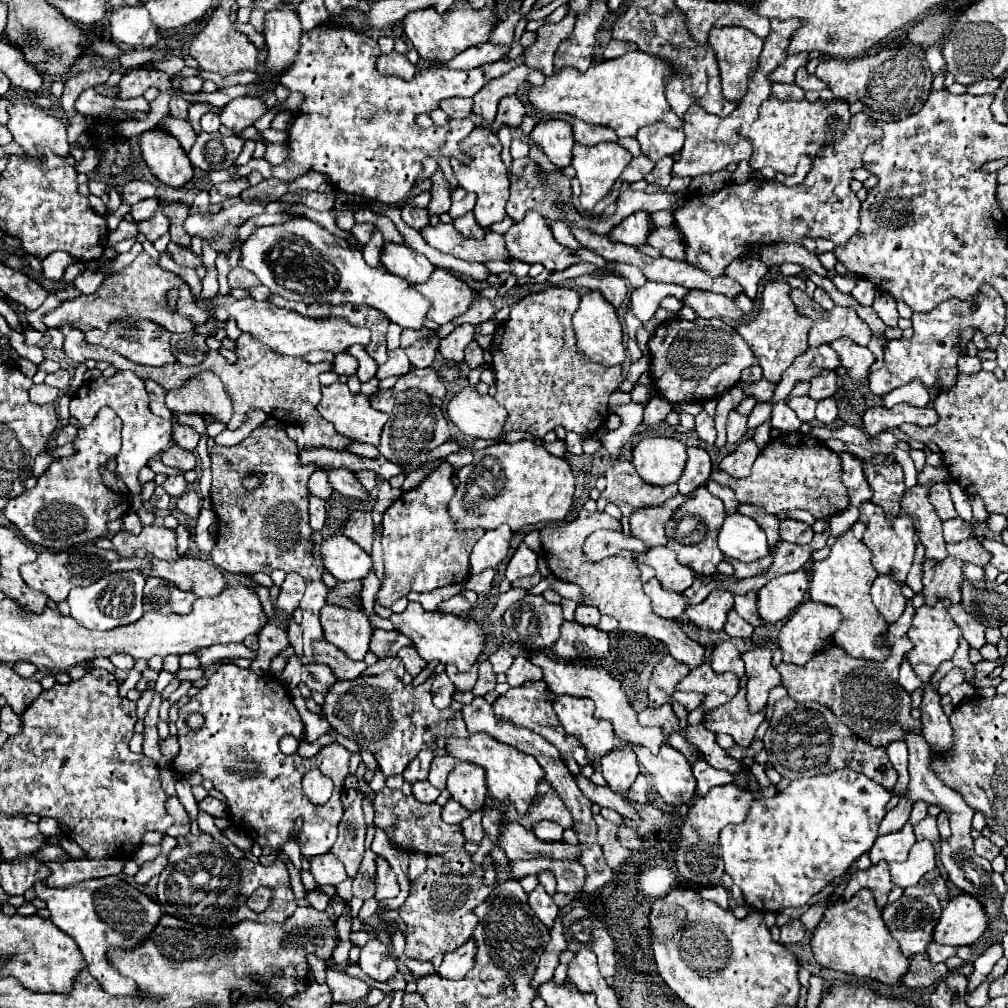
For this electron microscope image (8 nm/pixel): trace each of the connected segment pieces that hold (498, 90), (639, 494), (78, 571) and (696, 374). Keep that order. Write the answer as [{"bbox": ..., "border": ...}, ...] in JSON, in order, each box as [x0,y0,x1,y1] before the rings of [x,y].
[{"bbox":[473,64,537,122],"border":[[[521,64],[521,66],[513,68],[513,72],[507,72],[505,76],[497,78],[497,80],[491,80],[489,84],[485,84],[473,96],[473,112],[481,114],[487,122],[493,122],[493,118],[497,114],[499,100],[503,96],[507,96],[507,94],[515,94],[517,88],[527,82],[527,74],[533,72],[533,70],[537,70],[537,68]]]},{"bbox":[597,460,677,516],"border":[[[617,460],[607,472],[607,488],[601,492],[597,500],[599,510],[603,510],[609,502],[619,506],[623,516],[629,516],[635,508],[641,506],[659,506],[665,500],[677,494],[677,484],[669,486],[653,486],[647,484],[629,460]]]},{"bbox":[21,544,150,602],"border":[[[93,544],[83,546],[79,552],[41,552],[35,562],[21,566],[21,576],[27,582],[29,588],[39,590],[47,594],[55,602],[63,602],[73,586],[87,586],[89,582],[97,582],[105,574],[117,572],[117,570],[150,570],[148,558],[141,559],[133,556],[121,558],[115,550],[101,550]]]},{"bbox":[649,318,757,404],"border":[[[671,318],[657,326],[653,338],[649,340],[649,352],[655,390],[671,404],[699,402],[699,398],[709,400],[721,396],[739,382],[743,368],[757,364],[749,344],[739,336],[735,326],[719,318],[695,318],[693,322]]]}]

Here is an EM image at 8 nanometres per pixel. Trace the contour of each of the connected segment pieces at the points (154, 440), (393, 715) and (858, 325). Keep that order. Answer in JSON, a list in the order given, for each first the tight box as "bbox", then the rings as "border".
[{"bbox":[71,370,171,496],"border":[[[119,370],[111,378],[97,378],[97,380],[85,380],[81,388],[71,398],[71,416],[77,418],[77,424],[89,424],[95,416],[95,412],[103,406],[111,406],[117,416],[123,420],[123,446],[117,454],[117,474],[127,484],[129,492],[133,496],[141,496],[141,484],[137,480],[137,474],[151,458],[161,454],[169,442],[171,442],[171,422],[165,418],[155,416],[149,410],[149,396],[145,390],[143,380],[131,372],[131,370]]]},{"bbox":[323,672,469,776],"border":[[[395,672],[361,676],[355,680],[337,680],[325,692],[323,714],[327,722],[345,738],[347,734],[351,734],[351,738],[363,738],[363,746],[375,756],[385,776],[403,774],[407,764],[421,750],[435,750],[437,746],[443,746],[449,736],[469,736],[461,712],[451,708],[439,710],[433,706],[433,680],[435,674],[419,686],[403,684]]]},{"bbox":[791,290,873,346],"border":[[[791,290],[791,300],[801,314],[805,314],[813,320],[813,326],[809,330],[809,346],[821,346],[821,344],[833,342],[841,336],[847,336],[861,346],[869,344],[873,332],[857,316],[855,308],[835,306],[833,310],[823,310],[803,290]]]}]

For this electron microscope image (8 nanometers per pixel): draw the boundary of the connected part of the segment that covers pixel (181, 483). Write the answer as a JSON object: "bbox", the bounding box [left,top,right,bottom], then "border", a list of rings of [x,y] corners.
{"bbox":[163,476,189,498],"border":[[[171,476],[171,478],[167,478],[163,482],[163,488],[171,498],[181,498],[187,492],[189,484],[187,484],[187,480],[183,476]]]}

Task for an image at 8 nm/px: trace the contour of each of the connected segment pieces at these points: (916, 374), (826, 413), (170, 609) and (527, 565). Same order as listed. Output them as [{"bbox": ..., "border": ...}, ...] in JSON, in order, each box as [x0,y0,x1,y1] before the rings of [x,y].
[{"bbox":[869,288,1005,396],"border":[[[981,288],[977,296],[967,302],[947,300],[941,302],[929,314],[913,314],[913,338],[889,340],[885,346],[885,364],[883,368],[869,374],[869,388],[877,396],[885,396],[887,392],[909,384],[919,378],[925,382],[925,388],[941,384],[943,388],[951,388],[957,378],[957,358],[963,352],[963,346],[973,338],[977,330],[987,334],[1001,334],[1005,328],[1005,302],[995,288]]]},{"bbox":[815,398,837,424],"border":[[[825,398],[817,402],[817,410],[815,410],[815,418],[823,424],[831,424],[837,418],[837,402],[835,398]]]},{"bbox":[143,578,193,614],"border":[[[147,578],[143,599],[145,612],[189,614],[193,602],[193,592],[181,592],[173,582],[163,578]]]},{"bbox":[505,542,537,582],"border":[[[521,542],[519,548],[515,550],[513,558],[511,558],[509,564],[507,564],[505,578],[507,578],[509,582],[513,582],[513,580],[517,580],[517,578],[535,574],[535,570],[537,570],[537,554],[535,554],[525,542]]]}]

